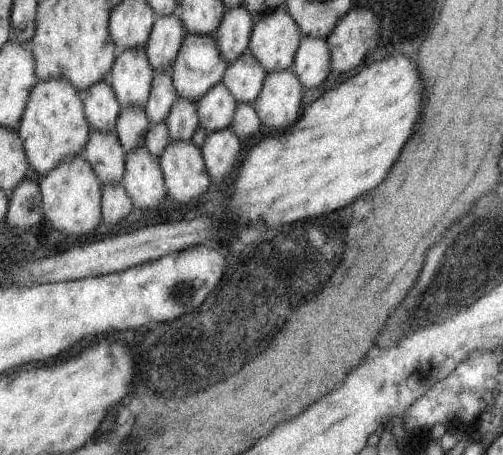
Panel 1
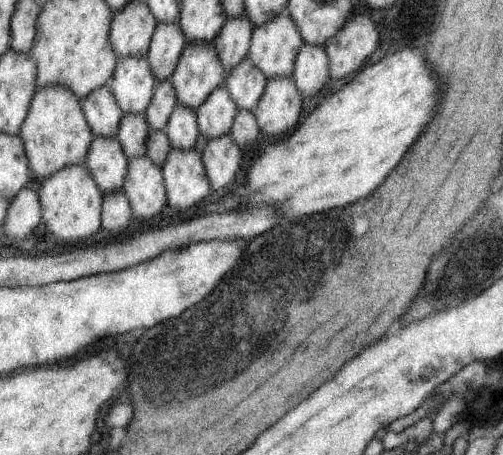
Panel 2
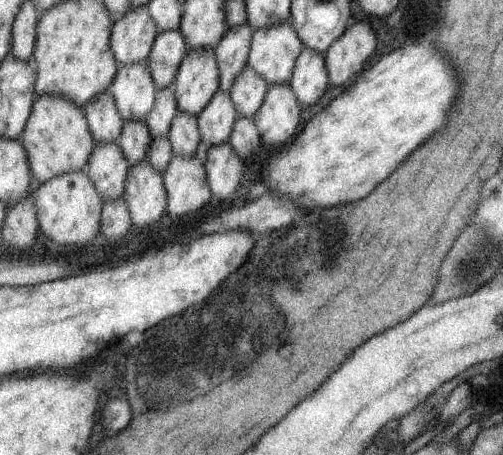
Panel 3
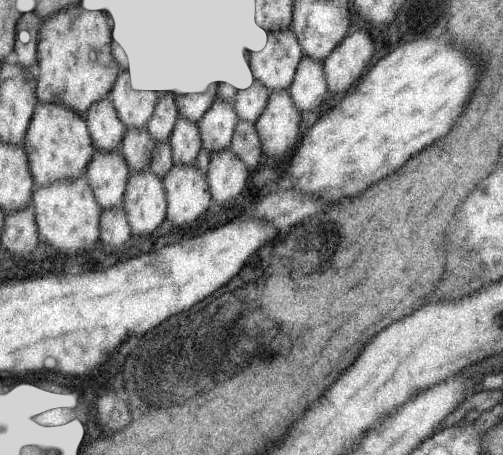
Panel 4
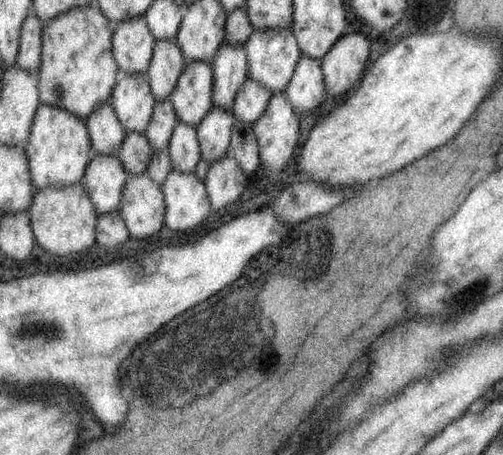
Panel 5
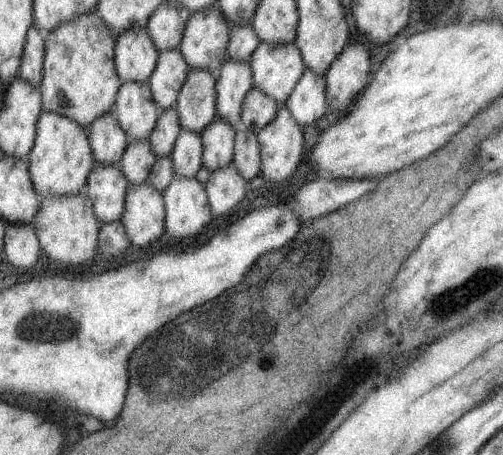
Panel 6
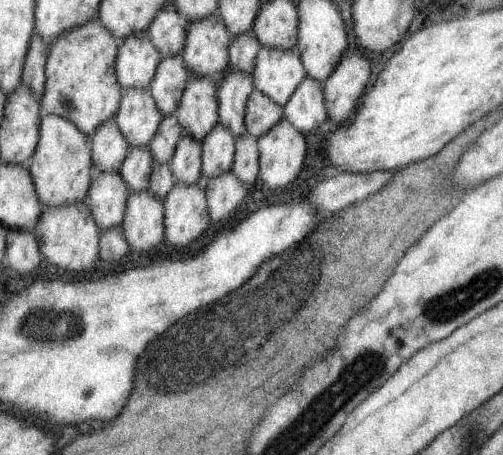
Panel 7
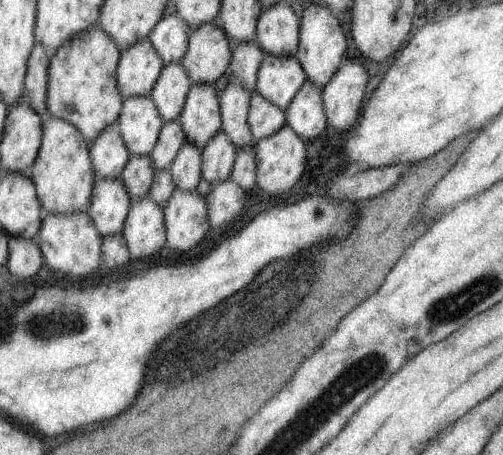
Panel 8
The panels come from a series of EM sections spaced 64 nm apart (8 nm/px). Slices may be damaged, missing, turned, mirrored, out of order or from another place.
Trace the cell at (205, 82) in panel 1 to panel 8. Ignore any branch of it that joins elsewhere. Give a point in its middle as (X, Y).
(200, 119)

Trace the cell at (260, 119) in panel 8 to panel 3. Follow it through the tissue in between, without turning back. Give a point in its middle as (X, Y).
(248, 90)

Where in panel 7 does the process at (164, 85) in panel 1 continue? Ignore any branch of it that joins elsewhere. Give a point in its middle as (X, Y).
(164, 142)

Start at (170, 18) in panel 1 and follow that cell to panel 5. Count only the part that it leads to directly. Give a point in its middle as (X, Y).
(167, 61)

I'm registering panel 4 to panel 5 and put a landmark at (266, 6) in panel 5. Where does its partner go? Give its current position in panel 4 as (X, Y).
(270, 13)

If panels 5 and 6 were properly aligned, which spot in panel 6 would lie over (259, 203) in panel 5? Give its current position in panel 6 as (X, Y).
(260, 204)

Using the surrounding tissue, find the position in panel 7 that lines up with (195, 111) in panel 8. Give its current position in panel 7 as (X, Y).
(195, 111)

